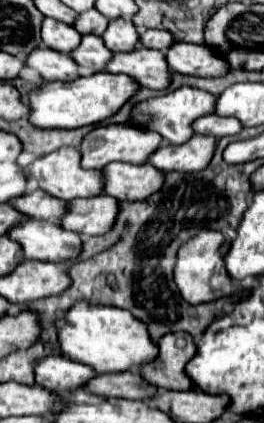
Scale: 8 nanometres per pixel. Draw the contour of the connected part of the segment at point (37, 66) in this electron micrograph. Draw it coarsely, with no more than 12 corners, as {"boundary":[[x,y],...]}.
{"boundary":[[37,46],[25,66],[47,82],[75,80],[77,64],[69,54]]}

